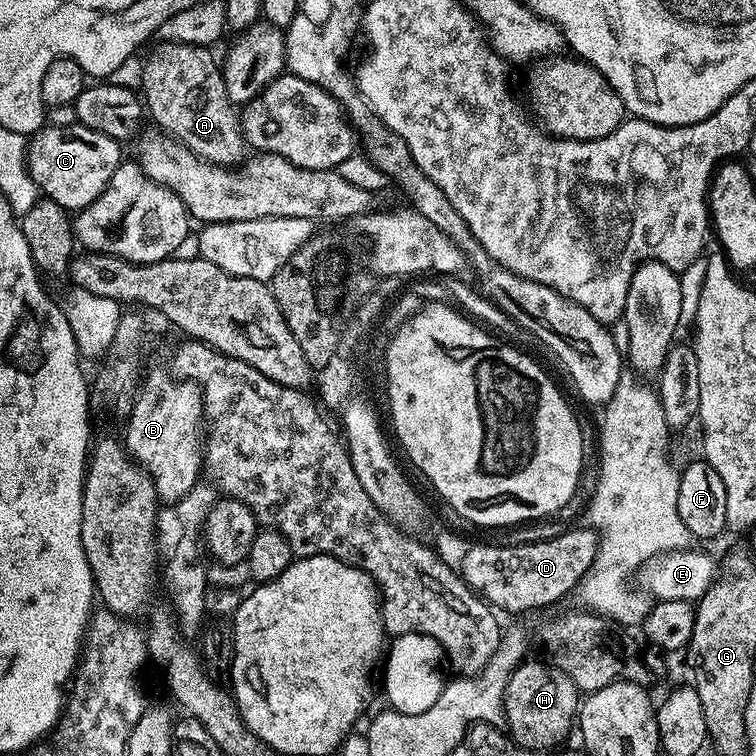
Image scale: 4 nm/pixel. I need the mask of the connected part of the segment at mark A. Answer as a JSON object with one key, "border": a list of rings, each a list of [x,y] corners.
{"border":[[[161,43],[160,49],[149,58],[144,64],[144,69],[140,72],[140,84],[138,83],[139,91],[142,93],[142,99],[146,105],[147,115],[150,120],[156,123],[155,127],[159,131],[169,135],[172,139],[177,140],[179,144],[184,144],[195,156],[202,160],[207,160],[210,164],[219,166],[240,166],[245,163],[246,155],[244,156],[244,148],[246,149],[246,141],[244,139],[244,129],[240,126],[240,116],[237,109],[234,107],[232,100],[226,94],[226,82],[224,81],[224,73],[221,65],[212,57],[213,49],[203,44],[166,44]]]}

